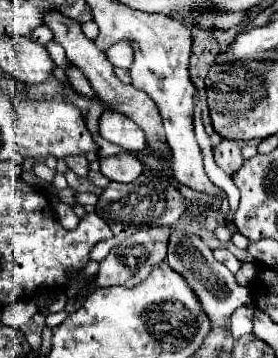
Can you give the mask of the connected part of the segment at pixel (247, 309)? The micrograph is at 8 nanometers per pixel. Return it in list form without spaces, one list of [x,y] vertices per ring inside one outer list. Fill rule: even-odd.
[[[244,304],[237,308],[231,316],[231,332],[234,340],[240,339],[245,333],[252,333],[253,304]]]

